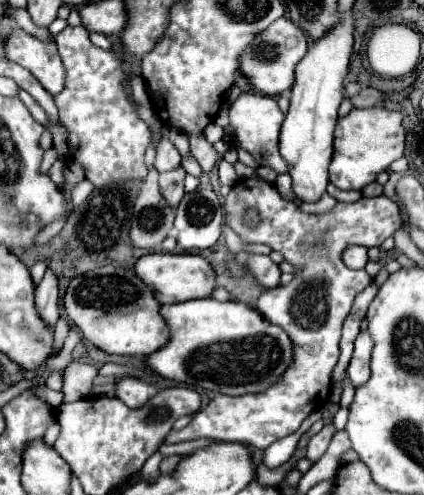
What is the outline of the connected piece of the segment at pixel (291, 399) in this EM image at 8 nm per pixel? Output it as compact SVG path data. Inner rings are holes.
M252 174L250 178L240 178L230 194L224 200L224 210L226 210L226 226L230 226L244 242L248 244L266 244L272 250L280 252L284 256L286 262L290 262L292 266L300 268L298 272L294 272L292 282L288 282L286 286L276 286L270 288L266 292L262 292L262 296L256 300L256 308L272 322L272 324L280 324L288 336L294 342L294 364L286 370L286 374L280 378L278 384L270 386L266 392L262 394L244 394L244 396L228 396L228 394L216 394L210 404L202 410L196 412L196 418L182 430L170 430L166 436L166 444L176 444L176 442L184 442L184 440L196 440L196 438L210 438L210 440L238 440L238 442L248 442L260 450L266 450L272 442L294 434L300 424L304 422L304 418L322 408L328 402L330 396L330 384L332 384L332 368L338 362L338 342L340 342L340 330L342 330L342 322L346 320L350 306L356 298L358 292L362 292L373 279L365 271L349 269L342 260L342 252L350 246L350 244L362 244L366 248L372 246L380 246L386 238L390 238L394 234L396 228L402 226L400 220L400 212L398 206L388 198L388 196L378 196L378 198L360 198L358 202L352 204L344 204L344 202L336 202L336 206L326 212L326 214L306 214L300 210L298 204L284 200L278 190L268 184L264 178L260 178L258 174ZM246 208L256 208L260 212L260 224L258 228L248 228L242 222L242 212Z

